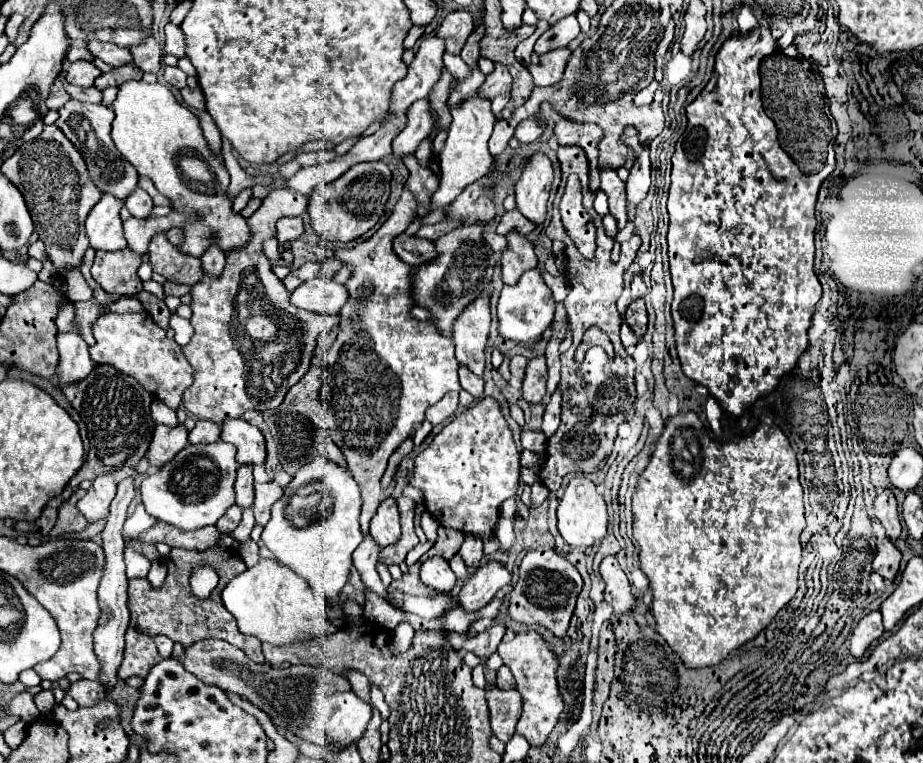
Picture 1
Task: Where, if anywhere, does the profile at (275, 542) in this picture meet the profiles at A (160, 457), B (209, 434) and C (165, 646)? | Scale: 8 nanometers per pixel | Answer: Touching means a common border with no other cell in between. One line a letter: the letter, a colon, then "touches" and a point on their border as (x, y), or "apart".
A: apart
B: apart
C: apart

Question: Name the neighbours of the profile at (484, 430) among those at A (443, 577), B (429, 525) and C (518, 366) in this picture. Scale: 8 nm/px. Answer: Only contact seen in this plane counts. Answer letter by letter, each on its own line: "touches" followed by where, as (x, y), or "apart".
A: apart
B: touches (433, 516)
C: apart

